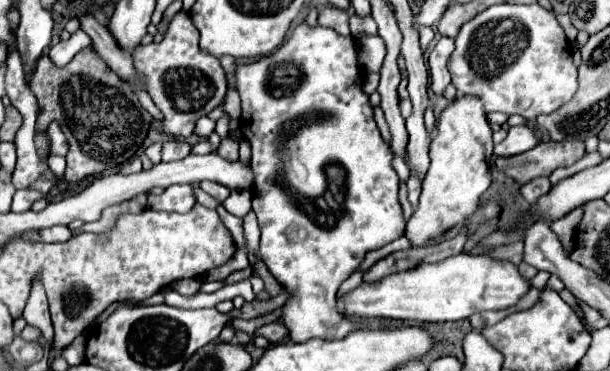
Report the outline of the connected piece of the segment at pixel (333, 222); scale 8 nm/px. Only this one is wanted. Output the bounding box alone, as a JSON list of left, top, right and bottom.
[237,22,405,342]

